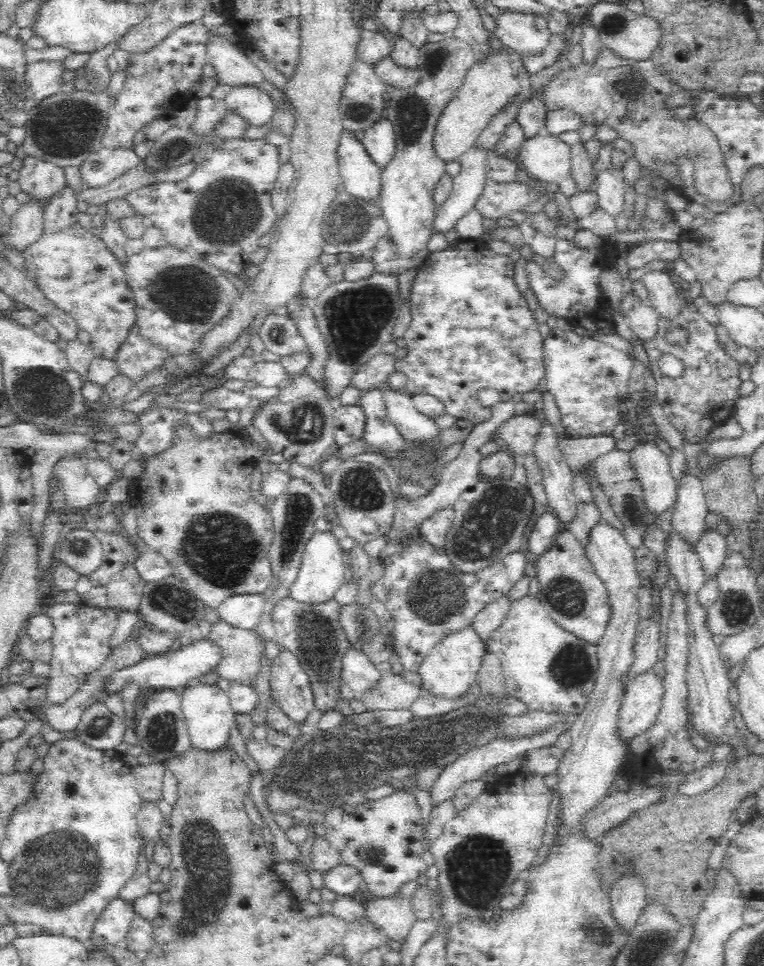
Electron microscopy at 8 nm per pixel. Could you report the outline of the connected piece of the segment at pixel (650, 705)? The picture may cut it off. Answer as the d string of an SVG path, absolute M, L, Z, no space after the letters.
M653 671L640 675L623 690L614 728L623 746L627 747L628 742L644 735L656 723L664 694L664 686Z

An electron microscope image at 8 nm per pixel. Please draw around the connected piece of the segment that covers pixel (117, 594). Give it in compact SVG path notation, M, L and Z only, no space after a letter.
M132 564L126 565L105 587L112 607L135 611L141 605L141 594L145 582Z

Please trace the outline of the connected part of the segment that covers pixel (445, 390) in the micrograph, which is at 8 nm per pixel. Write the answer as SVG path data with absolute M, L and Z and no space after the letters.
M458 240L446 250L441 252L430 253L425 262L418 268L418 274L412 285L412 300L411 300L411 315L412 322L406 328L403 334L407 346L408 354L404 358L399 358L396 362L395 370L402 372L406 376L406 383L402 390L415 394L430 394L430 396L438 398L444 407L444 413L452 416L457 420L466 420L472 422L473 425L480 424L484 420L488 420L492 416L490 407L484 407L478 399L478 392L482 388L494 388L500 395L500 401L506 402L516 394L526 394L526 392L534 392L538 390L540 380L545 377L545 367L542 361L543 354L543 338L542 334L538 331L538 321L535 319L534 311L530 310L528 300L525 294L520 292L516 285L516 270L515 262L508 255L495 254L488 248L487 244L480 244L476 242L466 242L467 240Z

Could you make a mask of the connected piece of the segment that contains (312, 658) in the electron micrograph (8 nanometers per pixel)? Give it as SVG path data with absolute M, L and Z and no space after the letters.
M289 594L278 598L272 606L275 642L291 650L309 674L314 688L316 709L326 713L334 710L340 699L339 678L342 656L351 646L343 627L341 606L333 598L320 603L304 603Z

